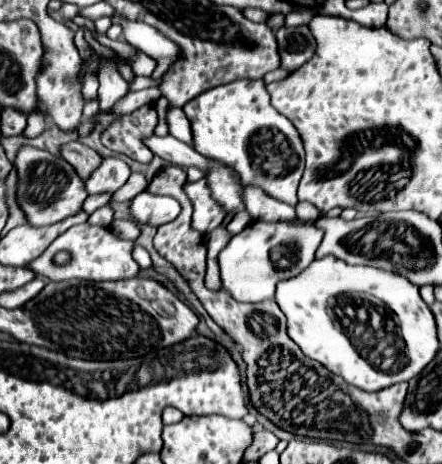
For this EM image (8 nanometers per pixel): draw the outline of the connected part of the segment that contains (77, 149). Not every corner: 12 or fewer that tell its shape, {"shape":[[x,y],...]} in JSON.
{"shape":[[81,142],[65,144],[61,156],[87,180],[103,160]]}

